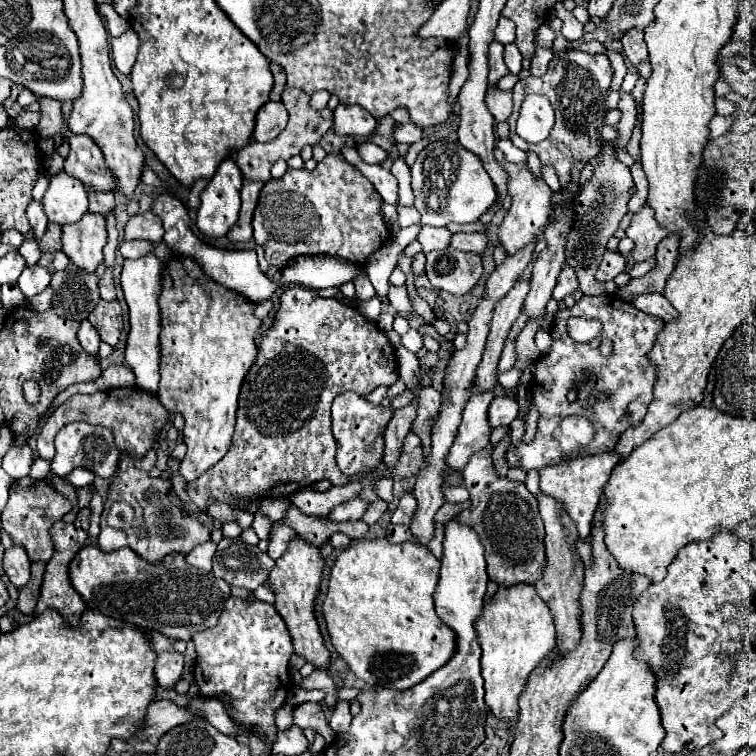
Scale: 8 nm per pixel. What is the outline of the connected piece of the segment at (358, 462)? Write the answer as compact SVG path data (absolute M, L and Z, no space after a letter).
M344 392L338 394L332 402L332 434L336 438L338 444L338 452L336 452L336 462L338 468L346 474L346 476L354 476L366 468L376 466L378 462L382 462L382 452L384 452L384 440L382 440L382 432L388 424L388 420L392 418L392 412L396 408L406 406L412 400L412 396L408 392L400 394L388 408L384 406L372 406L368 404L360 394L356 392Z

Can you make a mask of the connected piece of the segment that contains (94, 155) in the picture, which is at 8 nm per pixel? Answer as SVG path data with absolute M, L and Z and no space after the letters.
M70 136L70 154L64 160L64 170L82 180L86 190L96 190L96 192L112 192L116 190L114 184L114 172L106 168L102 150L90 136Z

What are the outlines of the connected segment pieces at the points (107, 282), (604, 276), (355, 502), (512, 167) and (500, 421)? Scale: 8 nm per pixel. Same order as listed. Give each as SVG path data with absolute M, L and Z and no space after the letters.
M106 270L102 280L100 280L100 296L104 300L116 300L116 288L114 288L114 280L112 280L112 270Z
M606 252L598 270L596 270L596 278L602 282L614 280L614 276L624 270L624 266L626 266L626 260L618 252Z
M352 498L348 502L338 505L328 514L335 522L356 522L366 512L368 502L362 498Z
M498 148L494 150L494 158L500 160L502 168L508 174L508 194L512 196L512 206L510 206L506 218L502 220L500 232L498 232L498 240L504 246L506 256L510 256L512 252L518 252L520 248L526 248L528 244L532 244L540 236L544 236L544 232L548 228L548 222L550 222L550 214L552 214L552 204L550 204L552 190L546 186L546 182L542 182L540 178L534 178L528 172L528 166L526 164L516 166L516 164L504 162L502 152Z
M494 398L488 408L488 422L492 428L510 426L510 422L518 416L518 404L512 398Z

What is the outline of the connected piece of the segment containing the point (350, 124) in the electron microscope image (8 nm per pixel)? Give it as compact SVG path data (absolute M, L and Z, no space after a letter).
M338 104L334 110L334 128L338 134L370 134L374 126L374 116L370 116L364 108L358 108L358 104L350 104L350 108L346 108L346 104Z

